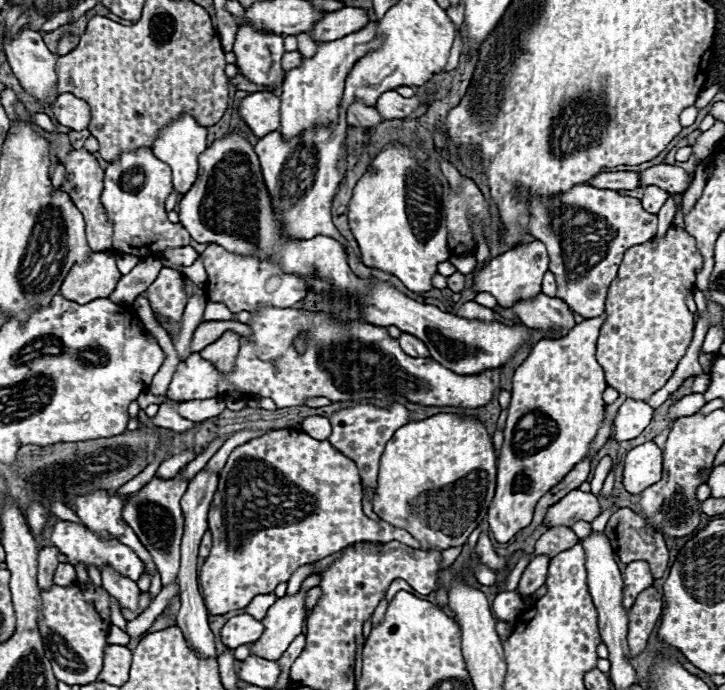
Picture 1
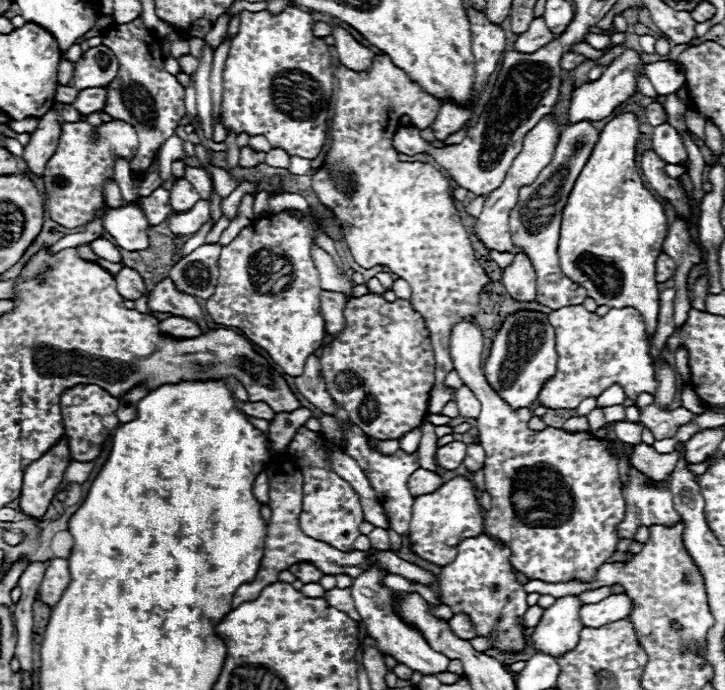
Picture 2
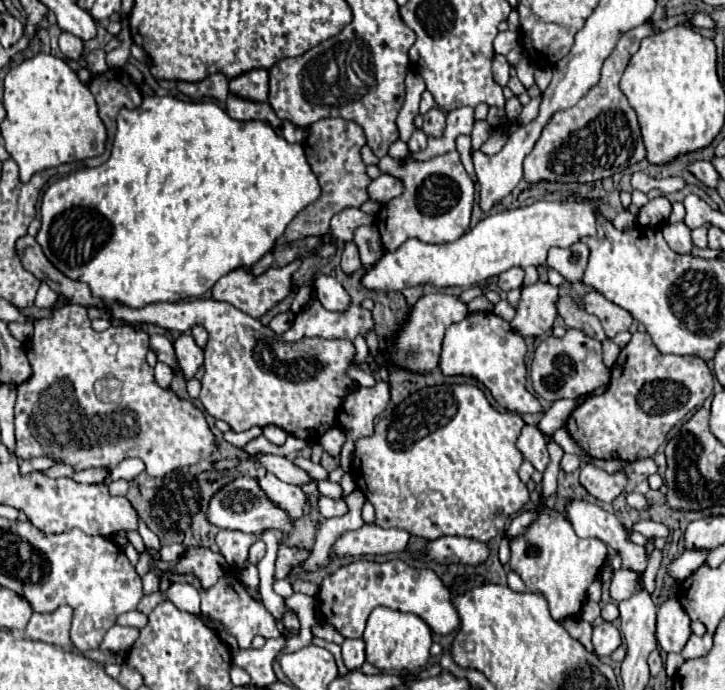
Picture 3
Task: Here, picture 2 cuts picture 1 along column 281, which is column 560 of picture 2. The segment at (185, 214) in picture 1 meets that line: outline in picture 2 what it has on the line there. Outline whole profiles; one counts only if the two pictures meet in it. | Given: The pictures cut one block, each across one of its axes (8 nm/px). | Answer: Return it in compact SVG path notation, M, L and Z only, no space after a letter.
M620 112L616 114L602 130L588 164L582 168L576 184L568 196L568 202L562 212L560 224L560 268L562 272L584 286L588 296L596 300L596 304L606 304L610 308L636 308L644 320L648 338L652 338L658 320L658 288L654 280L654 262L662 254L662 244L668 232L668 218L664 206L646 190L640 170L636 164L636 142L640 138L640 122L634 112Z

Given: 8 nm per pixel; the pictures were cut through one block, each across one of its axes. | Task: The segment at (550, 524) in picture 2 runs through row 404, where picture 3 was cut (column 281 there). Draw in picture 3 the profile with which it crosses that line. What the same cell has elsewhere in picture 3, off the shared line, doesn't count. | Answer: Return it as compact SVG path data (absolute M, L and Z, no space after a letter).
M266 474L262 480L258 478L258 484L264 490L264 494L268 496L268 500L288 514L290 522L298 520L304 514L304 510L308 508L308 496L302 492L300 486L286 484L286 482L278 480L274 474Z

